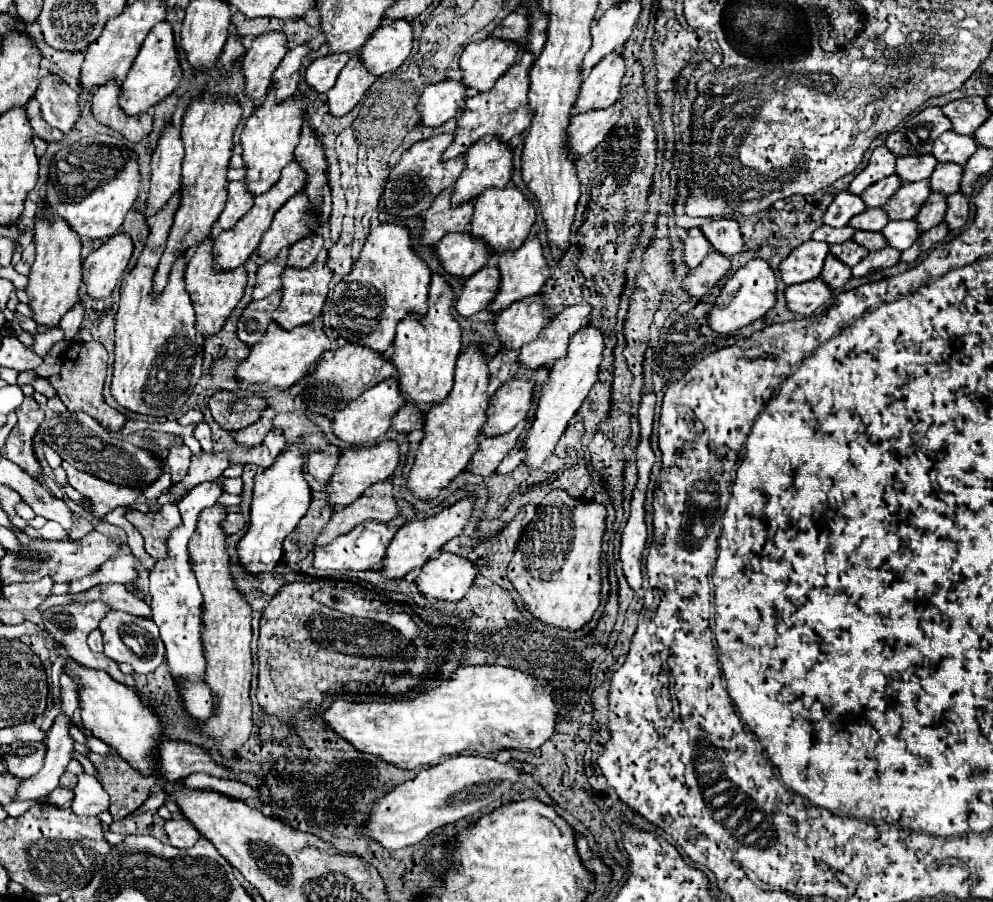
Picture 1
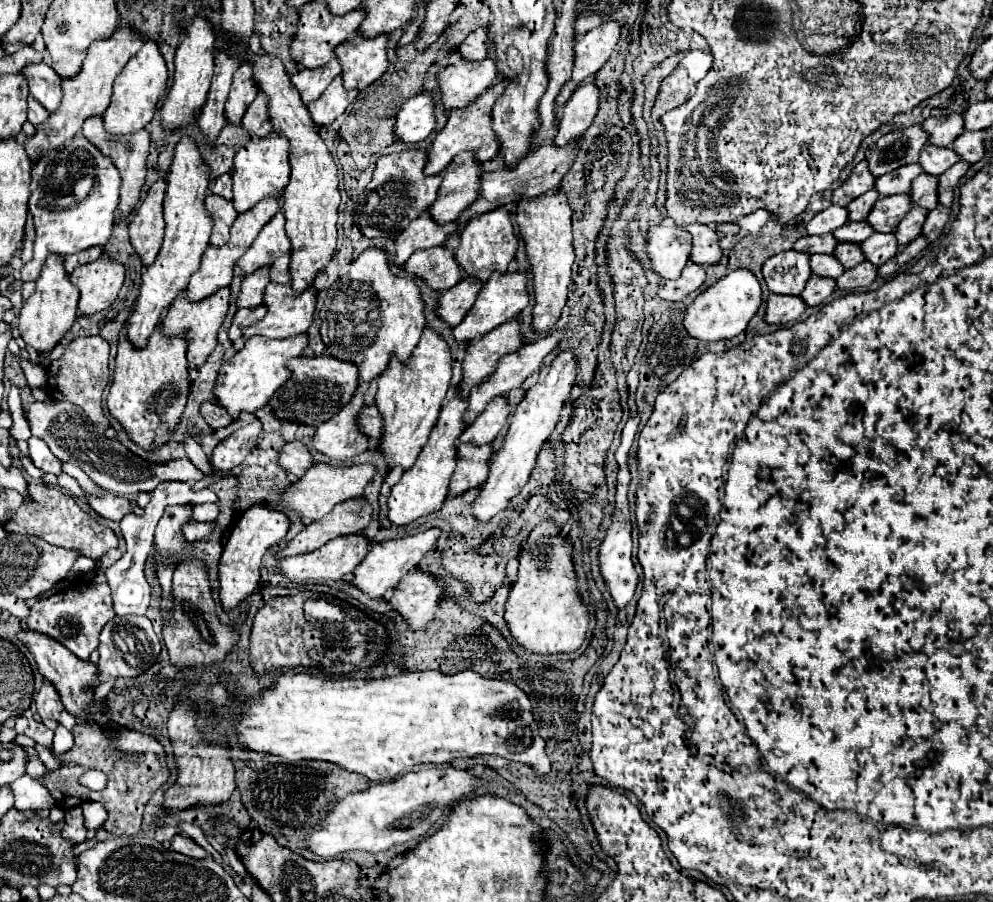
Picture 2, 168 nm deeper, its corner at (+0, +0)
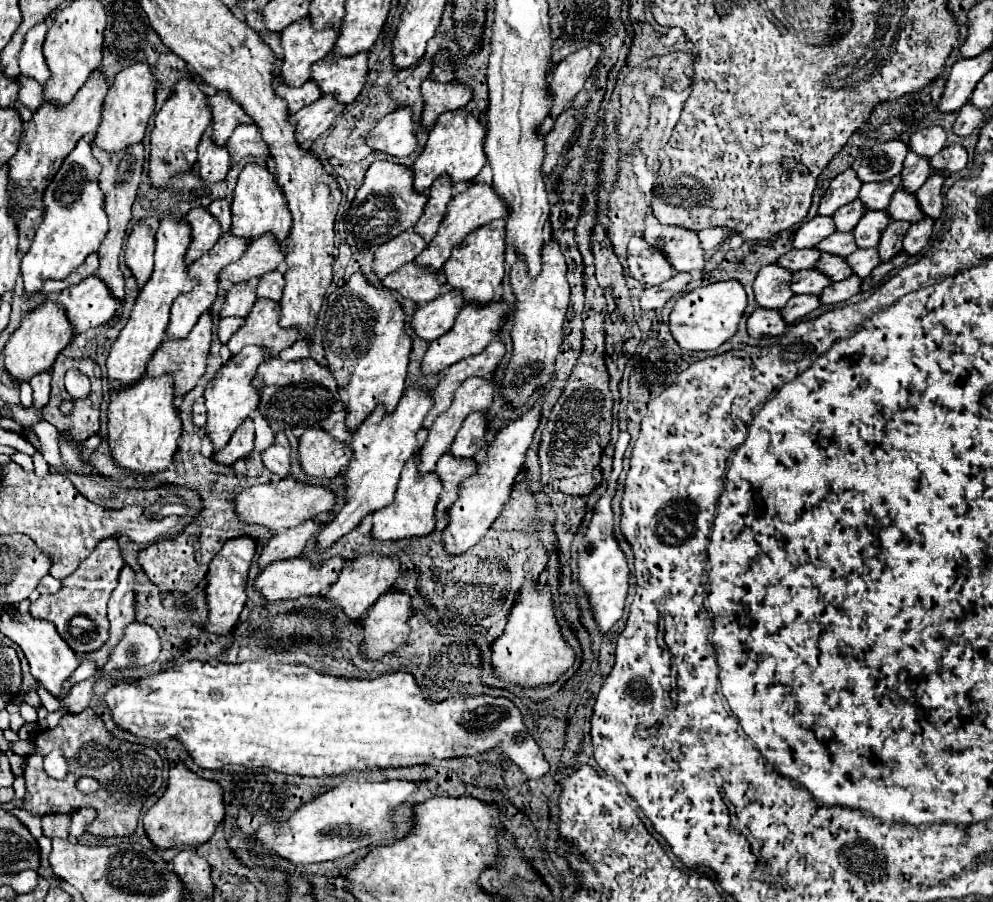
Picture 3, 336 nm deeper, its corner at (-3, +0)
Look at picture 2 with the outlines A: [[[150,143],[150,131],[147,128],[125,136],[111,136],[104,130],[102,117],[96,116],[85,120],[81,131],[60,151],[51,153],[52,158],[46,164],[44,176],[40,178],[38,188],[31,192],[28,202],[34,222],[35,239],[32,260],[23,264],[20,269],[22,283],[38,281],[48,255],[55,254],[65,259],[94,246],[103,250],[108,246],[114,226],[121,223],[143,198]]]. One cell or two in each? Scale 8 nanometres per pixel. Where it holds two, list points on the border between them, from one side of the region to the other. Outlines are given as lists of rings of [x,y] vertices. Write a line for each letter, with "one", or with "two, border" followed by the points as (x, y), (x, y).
A: two, border (79, 132), (108, 158), (120, 176), (119, 197), (113, 219), (116, 223)

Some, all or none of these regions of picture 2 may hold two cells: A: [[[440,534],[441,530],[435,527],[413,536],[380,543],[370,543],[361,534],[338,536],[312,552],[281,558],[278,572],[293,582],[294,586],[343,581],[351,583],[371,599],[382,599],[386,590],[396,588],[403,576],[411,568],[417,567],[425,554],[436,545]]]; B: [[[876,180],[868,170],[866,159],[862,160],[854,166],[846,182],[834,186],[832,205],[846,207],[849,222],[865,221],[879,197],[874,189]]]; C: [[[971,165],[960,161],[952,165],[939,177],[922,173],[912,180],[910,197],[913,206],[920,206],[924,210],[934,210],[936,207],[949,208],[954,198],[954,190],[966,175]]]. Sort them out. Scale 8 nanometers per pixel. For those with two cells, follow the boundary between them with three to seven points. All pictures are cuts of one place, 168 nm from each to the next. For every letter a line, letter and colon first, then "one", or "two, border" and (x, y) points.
A: two, border (373, 543), (355, 566), (351, 582)
B: two, border (873, 189), (858, 195), (844, 206)
C: two, border (937, 177), (936, 194), (940, 205)

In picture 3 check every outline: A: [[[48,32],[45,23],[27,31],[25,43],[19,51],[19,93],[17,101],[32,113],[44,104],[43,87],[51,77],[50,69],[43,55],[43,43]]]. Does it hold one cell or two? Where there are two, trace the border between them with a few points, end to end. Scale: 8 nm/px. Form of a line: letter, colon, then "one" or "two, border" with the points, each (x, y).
A: two, border (20, 75), (33, 79), (42, 87)

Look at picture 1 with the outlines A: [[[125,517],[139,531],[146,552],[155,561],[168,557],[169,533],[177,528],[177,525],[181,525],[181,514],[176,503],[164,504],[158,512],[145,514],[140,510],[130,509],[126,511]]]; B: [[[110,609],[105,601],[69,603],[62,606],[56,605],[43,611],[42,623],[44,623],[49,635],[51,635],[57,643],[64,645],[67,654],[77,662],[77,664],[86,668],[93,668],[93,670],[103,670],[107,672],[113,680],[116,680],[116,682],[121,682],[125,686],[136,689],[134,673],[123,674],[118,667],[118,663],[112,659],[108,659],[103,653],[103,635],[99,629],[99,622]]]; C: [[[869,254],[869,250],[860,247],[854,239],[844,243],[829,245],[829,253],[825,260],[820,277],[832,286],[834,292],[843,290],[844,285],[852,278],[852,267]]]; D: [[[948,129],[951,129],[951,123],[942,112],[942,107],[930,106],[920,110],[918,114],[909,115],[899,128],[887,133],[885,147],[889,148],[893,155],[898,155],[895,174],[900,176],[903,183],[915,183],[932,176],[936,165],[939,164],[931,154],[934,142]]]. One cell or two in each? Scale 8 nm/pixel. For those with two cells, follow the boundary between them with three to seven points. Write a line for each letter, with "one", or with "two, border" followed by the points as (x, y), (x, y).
A: one
B: two, border (98, 629), (94, 629), (87, 636), (86, 643), (95, 652), (102, 653)
C: two, border (829, 253), (840, 260), (851, 267)
D: two, border (930, 153), (900, 155), (898, 157)

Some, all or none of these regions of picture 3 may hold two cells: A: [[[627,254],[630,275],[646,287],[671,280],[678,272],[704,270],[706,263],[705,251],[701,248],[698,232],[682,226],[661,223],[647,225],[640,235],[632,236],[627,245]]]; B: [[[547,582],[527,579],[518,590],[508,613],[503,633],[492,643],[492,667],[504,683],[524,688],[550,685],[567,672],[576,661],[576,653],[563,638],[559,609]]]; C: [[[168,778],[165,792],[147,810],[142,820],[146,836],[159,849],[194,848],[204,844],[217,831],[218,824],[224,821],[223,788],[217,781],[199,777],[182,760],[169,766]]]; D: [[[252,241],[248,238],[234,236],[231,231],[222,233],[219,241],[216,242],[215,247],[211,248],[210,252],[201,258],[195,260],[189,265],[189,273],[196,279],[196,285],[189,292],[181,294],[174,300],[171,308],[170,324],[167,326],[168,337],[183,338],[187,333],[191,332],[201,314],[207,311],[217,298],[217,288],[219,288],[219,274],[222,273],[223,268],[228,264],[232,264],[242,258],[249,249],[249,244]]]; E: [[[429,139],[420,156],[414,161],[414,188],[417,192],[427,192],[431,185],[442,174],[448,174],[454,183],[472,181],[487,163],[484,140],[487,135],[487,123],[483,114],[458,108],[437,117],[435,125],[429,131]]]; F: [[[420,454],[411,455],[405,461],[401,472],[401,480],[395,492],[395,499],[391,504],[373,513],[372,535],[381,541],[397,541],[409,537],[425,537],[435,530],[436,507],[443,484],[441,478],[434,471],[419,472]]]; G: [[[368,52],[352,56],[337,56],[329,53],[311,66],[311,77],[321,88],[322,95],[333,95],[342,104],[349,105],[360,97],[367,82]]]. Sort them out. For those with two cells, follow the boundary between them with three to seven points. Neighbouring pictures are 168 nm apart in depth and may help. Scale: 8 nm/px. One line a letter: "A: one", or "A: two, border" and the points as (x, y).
A: two, border (641, 233), (648, 242), (666, 254), (677, 272)
B: one
C: one
D: one
E: one
F: one
G: one

